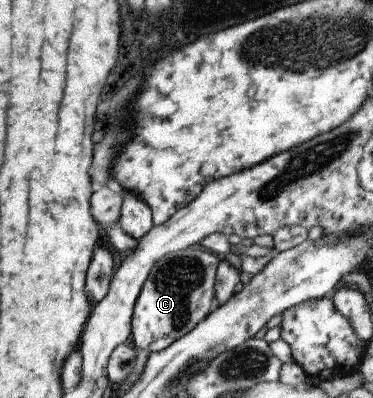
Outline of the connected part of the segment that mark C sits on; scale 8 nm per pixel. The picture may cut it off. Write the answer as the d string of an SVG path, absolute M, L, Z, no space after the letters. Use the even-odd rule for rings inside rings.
M200 244L166 254L156 261L133 307L129 335L132 346L150 353L162 351L218 308L213 287L219 262L218 256L203 250Z

